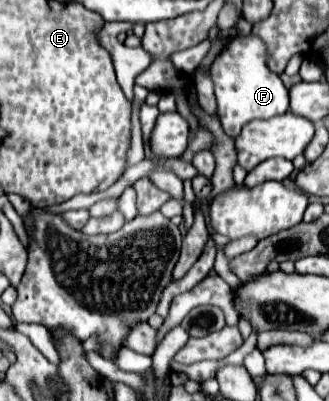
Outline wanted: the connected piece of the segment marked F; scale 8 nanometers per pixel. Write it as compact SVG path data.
M253 33L247 37L237 35L223 47L211 65L211 79L215 85L219 121L223 125L223 131L233 139L239 137L243 125L249 121L271 119L289 111L289 91L285 89L279 75L269 69L265 45Z

